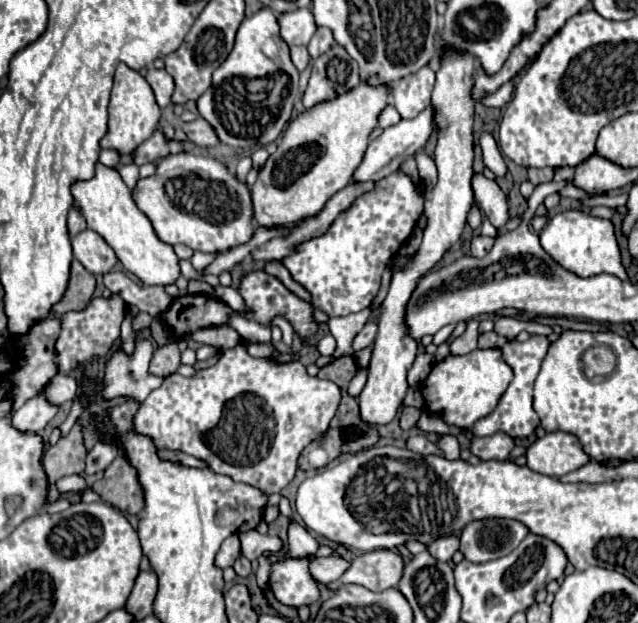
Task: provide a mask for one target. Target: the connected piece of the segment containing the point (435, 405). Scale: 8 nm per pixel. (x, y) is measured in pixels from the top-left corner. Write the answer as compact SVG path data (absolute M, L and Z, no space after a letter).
M477 348L477 350L471 350L469 354L463 354L463 356L449 354L447 358L435 362L429 376L421 384L419 392L425 400L425 408L431 414L441 416L443 422L449 426L467 430L479 418L495 410L511 378L513 378L511 366L503 360L503 354L499 352L499 348L487 348L487 350Z

